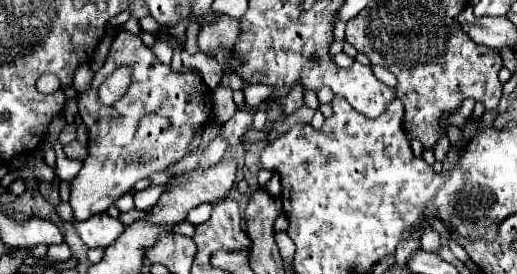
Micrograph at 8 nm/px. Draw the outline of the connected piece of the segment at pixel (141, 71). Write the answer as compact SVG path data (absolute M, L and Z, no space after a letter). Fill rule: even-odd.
M120 30L90 90L78 96L78 108L90 138L88 158L70 182L70 206L76 220L88 220L92 214L106 212L122 194L130 192L138 180L154 172L164 172L186 154L194 132L212 116L212 92L204 86L200 72L182 68L180 74L174 74L170 66L164 66L156 54L144 46L140 36ZM120 66L130 68L132 82L118 102L106 106L98 98L98 88Z

